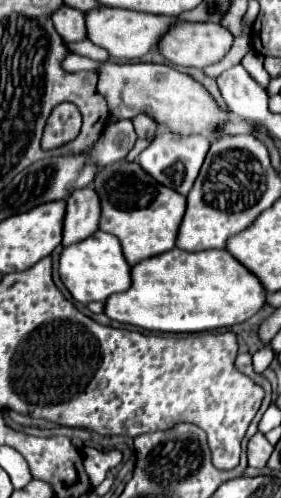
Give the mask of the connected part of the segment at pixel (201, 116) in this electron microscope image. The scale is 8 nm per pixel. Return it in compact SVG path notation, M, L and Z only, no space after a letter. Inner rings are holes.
M105 60L99 62L97 76L97 92L107 100L109 112L115 118L133 118L141 112L149 112L161 126L181 134L209 134L227 120L227 112L219 110L211 94L199 82L171 66L143 62L115 64Z

